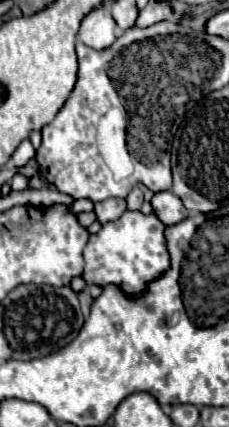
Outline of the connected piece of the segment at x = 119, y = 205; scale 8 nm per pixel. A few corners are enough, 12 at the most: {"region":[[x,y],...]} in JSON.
{"region":[[125,199],[99,203],[99,219],[115,221],[125,209]]}

